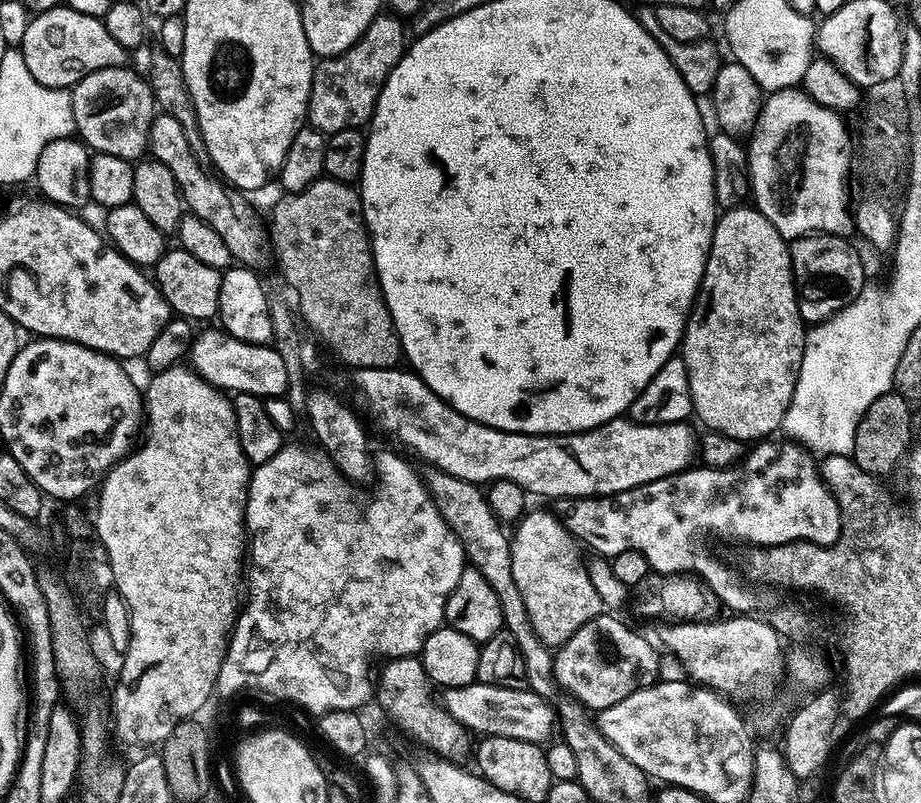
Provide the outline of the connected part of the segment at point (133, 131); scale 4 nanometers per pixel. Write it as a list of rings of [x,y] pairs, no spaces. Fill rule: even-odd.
[[[128,66],[94,70],[94,74],[86,74],[86,78],[73,84],[70,91],[76,123],[75,135],[87,144],[93,153],[110,154],[114,158],[122,158],[129,162],[139,161],[145,155],[150,126],[158,115],[158,105],[152,94],[152,85],[139,71]]]

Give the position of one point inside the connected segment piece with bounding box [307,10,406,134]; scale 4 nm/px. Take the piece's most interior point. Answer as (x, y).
(345, 88)

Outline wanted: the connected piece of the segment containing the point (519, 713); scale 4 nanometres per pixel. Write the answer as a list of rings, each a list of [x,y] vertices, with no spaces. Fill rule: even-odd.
[[[476,681],[464,687],[445,688],[441,691],[441,707],[458,723],[478,736],[515,738],[518,741],[545,743],[554,732],[556,715],[553,705],[532,689],[510,690]]]

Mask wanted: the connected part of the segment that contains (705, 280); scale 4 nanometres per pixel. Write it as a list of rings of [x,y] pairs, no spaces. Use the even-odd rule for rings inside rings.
[[[741,206],[721,211],[714,226],[714,238],[710,254],[706,258],[706,270],[702,274],[700,289],[696,291],[696,302],[692,305],[692,312],[688,316],[688,325],[684,327],[682,341],[682,359],[690,378],[690,398],[695,419],[700,419],[705,424],[703,426],[705,429],[721,432],[741,442],[759,442],[779,433],[787,407],[794,397],[795,384],[798,382],[805,335],[806,325],[796,297],[796,279],[792,273],[792,249],[789,241],[785,240],[782,234],[778,234],[778,230],[774,230],[771,222],[755,206]]]

